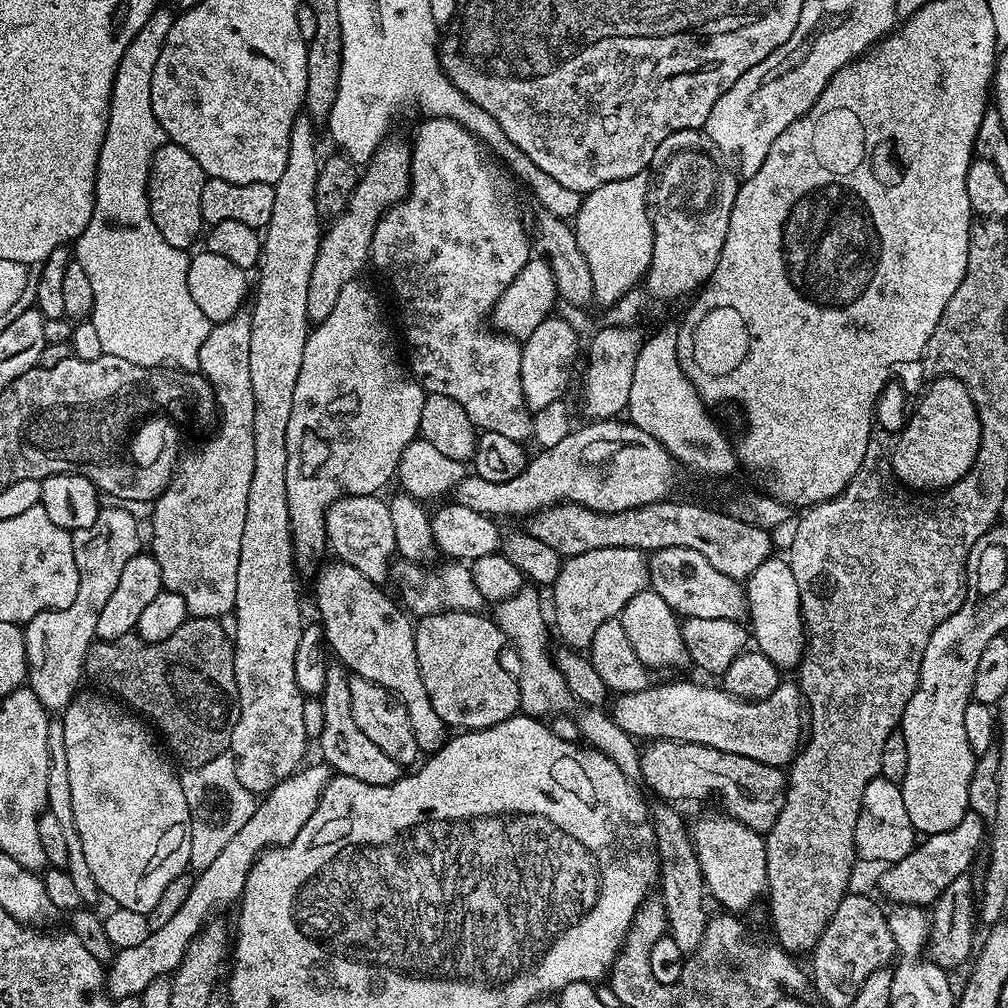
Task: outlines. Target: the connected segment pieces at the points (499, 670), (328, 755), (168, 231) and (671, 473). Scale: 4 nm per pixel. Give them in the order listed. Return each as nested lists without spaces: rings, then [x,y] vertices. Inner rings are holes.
[[[439,612],[415,621],[414,650],[422,674],[422,686],[426,686],[426,694],[430,694],[430,706],[434,706],[438,718],[442,718],[449,729],[489,728],[520,712],[520,682],[500,665],[503,648],[506,648],[506,641],[495,619],[488,617],[487,620],[480,612]]]
[[[339,662],[329,663],[326,670],[326,686],[320,691],[319,701],[322,706],[322,730],[318,737],[323,763],[333,773],[350,778],[358,778],[358,782],[370,782],[370,786],[386,786],[393,784],[402,775],[402,766],[390,758],[379,746],[374,746],[362,730],[358,730],[358,722],[354,722],[354,714],[350,710],[350,686],[346,669]]]
[[[165,142],[154,154],[152,165],[148,167],[148,205],[154,226],[158,226],[162,238],[166,238],[170,246],[188,250],[199,236],[201,239],[205,227],[202,218],[202,186],[205,179],[202,166],[194,162],[194,154],[182,150],[182,146]]]
[[[615,418],[606,420],[595,420],[584,422],[584,425],[573,427],[570,434],[566,434],[566,438],[562,438],[562,442],[556,443],[554,446],[537,451],[537,456],[533,455],[528,461],[528,465],[522,470],[522,474],[518,474],[518,478],[510,478],[510,482],[486,482],[486,478],[475,474],[465,474],[456,484],[454,489],[455,503],[462,506],[470,506],[470,510],[478,510],[478,514],[486,514],[493,518],[501,518],[500,516],[512,516],[515,512],[524,512],[523,514],[531,514],[540,511],[541,508],[549,508],[552,504],[581,504],[587,508],[593,508],[599,512],[617,512],[618,510],[630,510],[638,506],[646,506],[650,502],[658,502],[659,500],[667,500],[673,495],[672,492],[676,488],[676,472],[678,473],[678,465],[675,458],[666,451],[662,446],[662,442],[658,442],[654,438],[650,438],[650,434],[646,434],[646,430],[638,430],[638,426],[634,426],[627,419]]]

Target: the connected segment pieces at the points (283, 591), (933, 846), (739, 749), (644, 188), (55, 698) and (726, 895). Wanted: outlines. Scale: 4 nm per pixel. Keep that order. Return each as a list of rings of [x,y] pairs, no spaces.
[[[301,114],[296,117],[294,126],[290,130],[290,154],[286,158],[286,170],[282,170],[282,178],[274,186],[274,211],[270,214],[270,222],[262,232],[262,251],[258,261],[260,277],[254,280],[256,301],[252,304],[250,315],[250,386],[254,390],[254,478],[250,478],[250,494],[246,502],[246,527],[242,530],[242,554],[238,554],[238,590],[236,591],[236,631],[234,633],[234,678],[236,679],[236,698],[238,711],[232,725],[231,755],[236,762],[238,782],[246,786],[246,790],[253,794],[266,794],[278,782],[292,775],[305,763],[304,751],[308,748],[310,737],[306,726],[302,722],[302,706],[305,697],[300,687],[294,682],[294,654],[298,650],[298,638],[302,638],[302,630],[306,620],[300,617],[300,600],[296,597],[296,580],[298,578],[292,558],[292,531],[290,530],[290,514],[286,502],[286,426],[290,422],[290,410],[294,407],[294,386],[298,383],[298,370],[302,370],[302,350],[306,350],[310,321],[307,314],[307,291],[310,290],[310,270],[314,270],[314,258],[318,254],[320,237],[322,235],[322,217],[316,209],[316,183],[322,163],[322,156],[316,153],[316,134],[312,130],[314,121],[311,116]]]
[[[969,810],[954,826],[954,830],[923,837],[906,858],[897,864],[887,865],[880,876],[880,892],[886,899],[897,904],[914,904],[917,906],[931,906],[936,899],[954,882],[954,878],[965,875],[969,871],[972,859],[980,848],[980,842],[986,838],[986,823],[982,817]]]
[[[678,680],[674,684],[656,684],[641,692],[622,692],[611,701],[612,720],[626,734],[647,742],[681,740],[691,744],[742,754],[754,762],[766,762],[775,768],[791,765],[802,747],[802,693],[799,683],[781,682],[778,690],[761,700],[740,700],[723,687],[707,688]]]
[[[647,171],[618,182],[606,182],[581,199],[574,217],[577,244],[590,266],[595,303],[611,306],[648,275],[654,234],[650,211],[650,176]]]
[[[101,507],[98,518],[94,518],[94,522],[90,522],[88,528],[72,533],[74,563],[78,565],[78,594],[74,602],[70,602],[70,606],[65,608],[55,608],[46,610],[42,614],[34,614],[34,618],[30,618],[27,624],[23,625],[26,662],[28,663],[26,684],[49,714],[63,713],[68,703],[78,695],[79,688],[76,687],[79,686],[80,679],[83,681],[86,676],[84,663],[88,657],[89,648],[96,640],[98,617],[102,615],[110,594],[114,594],[115,588],[118,587],[118,578],[123,568],[126,567],[126,562],[130,562],[130,558],[134,558],[141,551],[140,528],[136,525],[135,518],[124,509],[127,507],[112,507],[116,508]]]
[[[727,814],[704,816],[690,828],[690,837],[696,851],[696,861],[704,872],[707,891],[721,904],[720,908],[729,913],[740,914],[756,899],[765,895],[768,887],[766,874],[765,837],[750,830],[742,822],[733,820]]]

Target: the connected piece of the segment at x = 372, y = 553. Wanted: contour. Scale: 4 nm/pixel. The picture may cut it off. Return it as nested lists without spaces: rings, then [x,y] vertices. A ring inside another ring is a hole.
[[[379,495],[344,496],[328,508],[324,521],[328,527],[328,542],[331,551],[336,551],[337,561],[354,566],[378,585],[385,583],[397,555],[394,538],[394,522],[390,522],[390,510]]]

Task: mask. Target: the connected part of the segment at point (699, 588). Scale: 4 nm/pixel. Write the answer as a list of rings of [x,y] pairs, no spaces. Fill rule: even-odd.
[[[670,546],[658,549],[648,556],[648,583],[651,591],[657,592],[681,618],[714,618],[743,621],[748,616],[748,597],[741,581],[722,574],[715,566],[710,566],[698,550],[686,550],[686,546]]]

